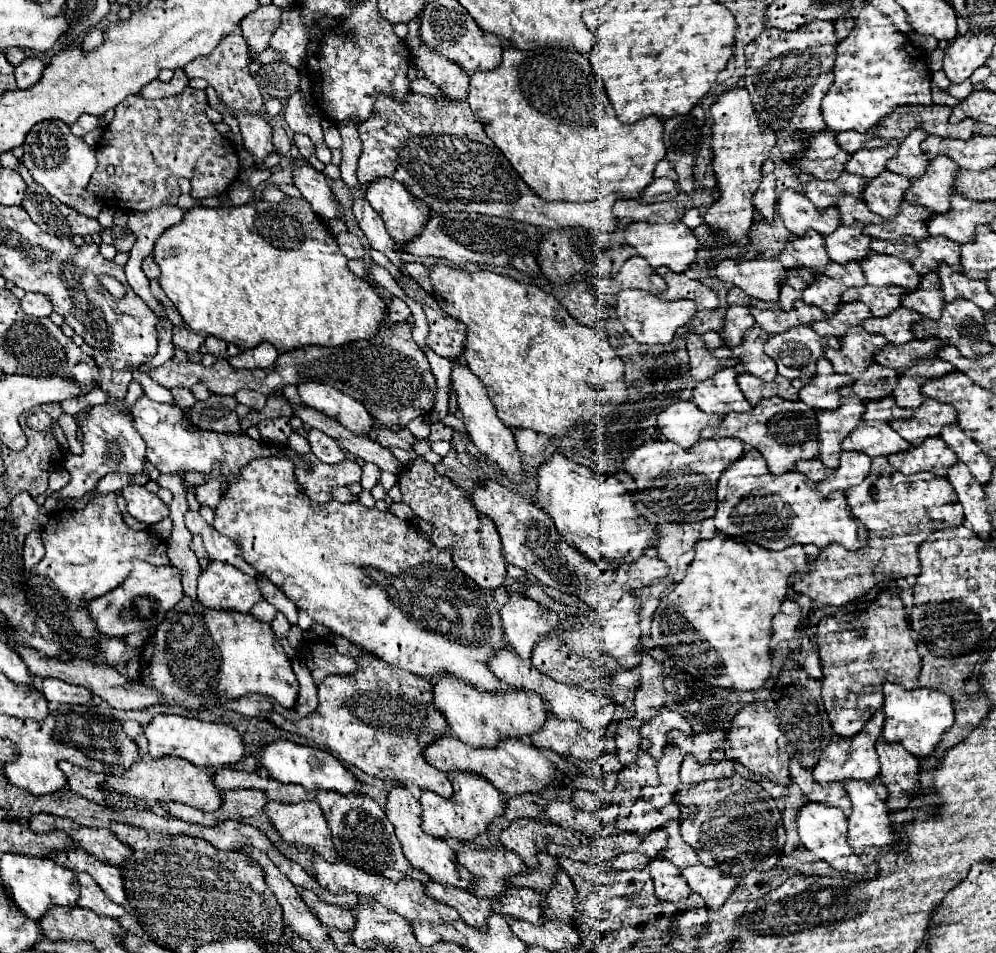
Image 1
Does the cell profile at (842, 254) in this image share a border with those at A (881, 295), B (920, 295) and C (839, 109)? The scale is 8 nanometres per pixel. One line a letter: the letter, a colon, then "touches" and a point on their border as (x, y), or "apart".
A: apart
B: apart
C: apart

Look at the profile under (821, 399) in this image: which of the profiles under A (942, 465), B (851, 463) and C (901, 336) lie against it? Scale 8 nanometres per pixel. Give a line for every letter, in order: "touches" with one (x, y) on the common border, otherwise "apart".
A: apart
B: apart
C: apart

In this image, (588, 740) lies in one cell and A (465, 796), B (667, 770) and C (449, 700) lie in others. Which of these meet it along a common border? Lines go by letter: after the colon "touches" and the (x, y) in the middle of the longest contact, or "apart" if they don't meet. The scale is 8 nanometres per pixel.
A: apart
B: apart
C: touches (538, 729)

